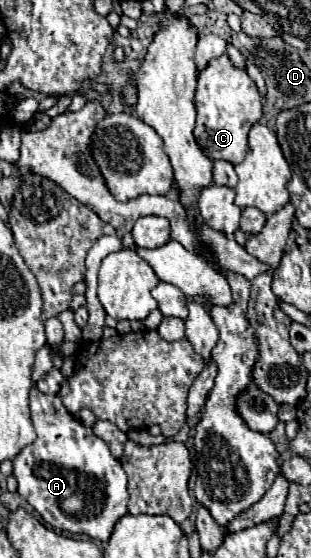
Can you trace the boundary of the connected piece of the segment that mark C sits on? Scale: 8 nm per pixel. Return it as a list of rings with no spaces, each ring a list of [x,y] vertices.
[[[224,55],[210,61],[208,67],[198,73],[196,113],[194,137],[200,149],[212,161],[222,159],[238,165],[248,151],[248,131],[262,117],[262,97],[248,73],[234,67],[228,55]]]

